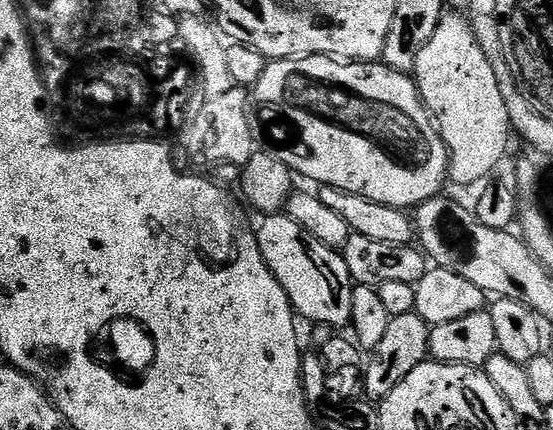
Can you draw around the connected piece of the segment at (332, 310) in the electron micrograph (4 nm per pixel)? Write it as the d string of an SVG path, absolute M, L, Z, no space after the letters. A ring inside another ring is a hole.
M285 212L263 216L261 221L262 226L256 229L258 253L264 255L264 263L274 276L274 283L288 295L291 310L318 325L349 326L355 284L341 252L324 247L320 239L308 235L308 231Z

